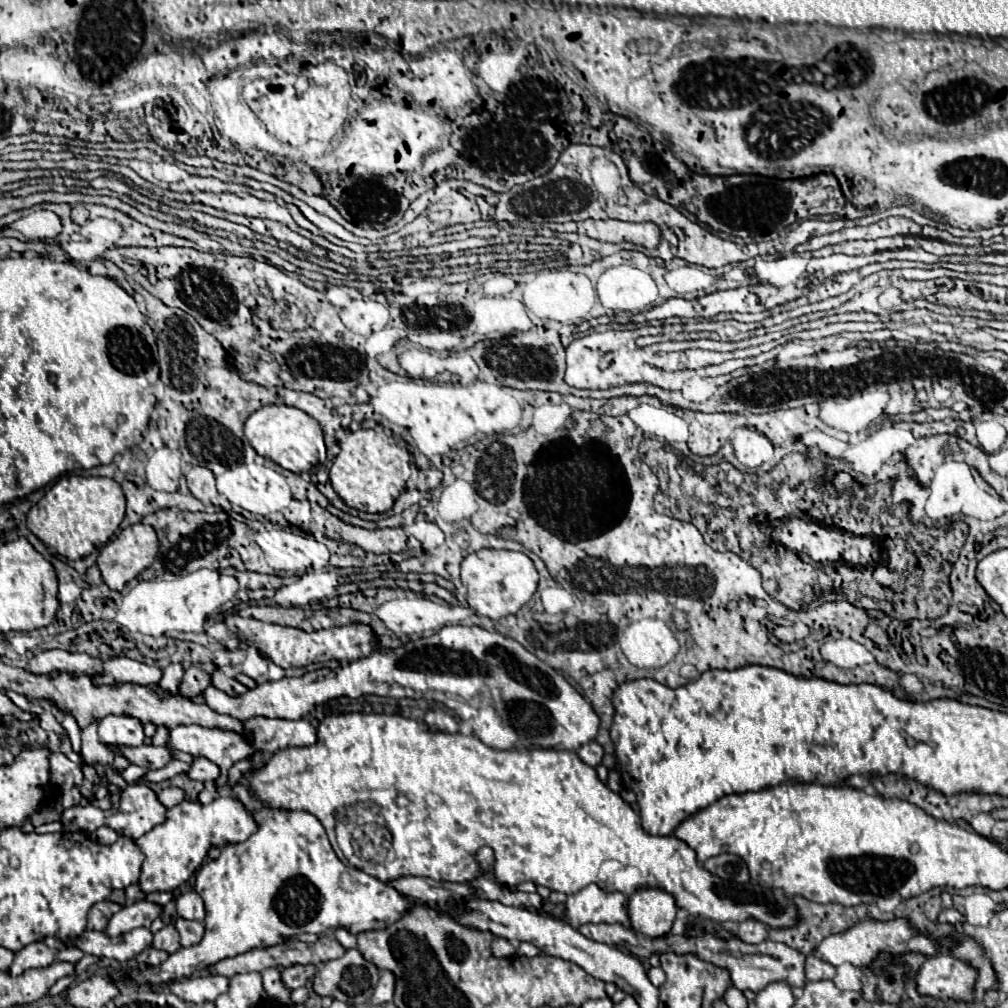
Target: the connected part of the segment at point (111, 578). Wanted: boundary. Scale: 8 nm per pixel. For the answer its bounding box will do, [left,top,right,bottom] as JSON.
[97,522,159,592]

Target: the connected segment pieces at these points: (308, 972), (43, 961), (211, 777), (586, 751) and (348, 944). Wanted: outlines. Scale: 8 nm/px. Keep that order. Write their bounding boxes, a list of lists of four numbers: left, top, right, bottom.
[[281,966,315,990],[9,942,55,976],[187,758,221,782],[577,742,603,766],[335,928,357,948]]

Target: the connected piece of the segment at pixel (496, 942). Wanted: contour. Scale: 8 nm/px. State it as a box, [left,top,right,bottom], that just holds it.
[491,938,515,958]

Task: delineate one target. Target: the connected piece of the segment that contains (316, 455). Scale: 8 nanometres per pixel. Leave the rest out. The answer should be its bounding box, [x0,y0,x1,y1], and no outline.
[245,404,325,474]

